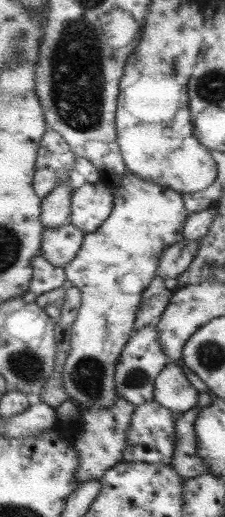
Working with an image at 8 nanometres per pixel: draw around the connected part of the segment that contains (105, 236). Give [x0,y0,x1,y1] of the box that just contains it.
[61,171,190,411]

